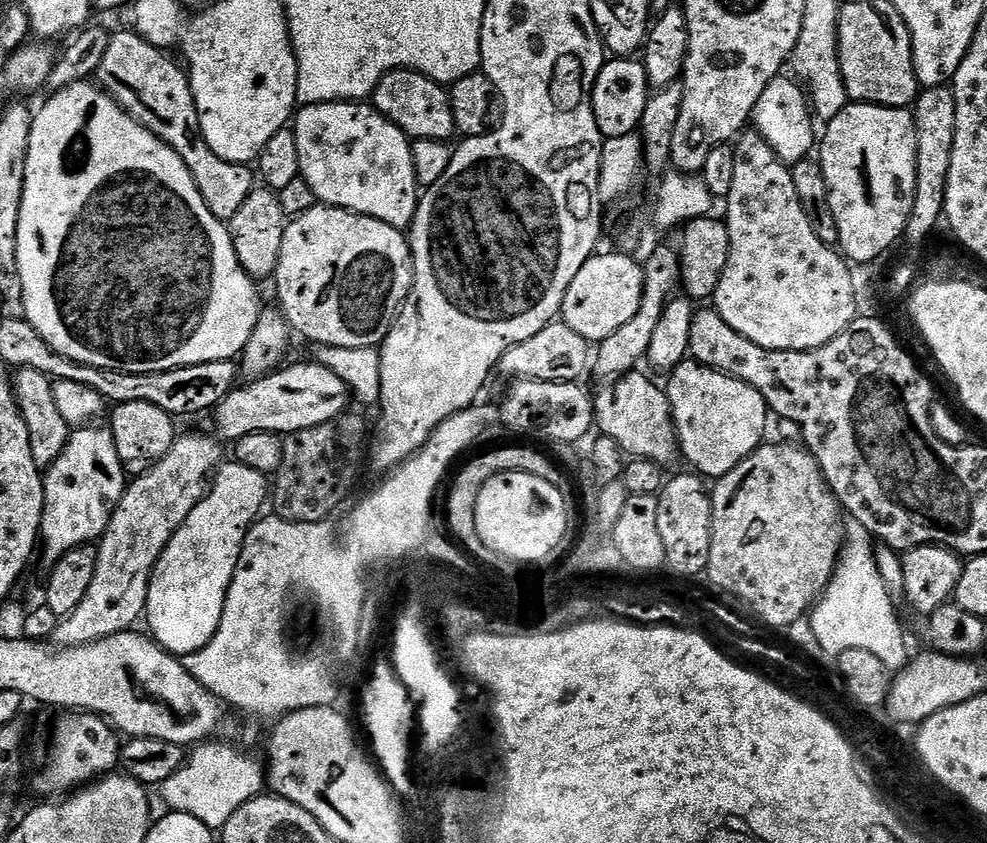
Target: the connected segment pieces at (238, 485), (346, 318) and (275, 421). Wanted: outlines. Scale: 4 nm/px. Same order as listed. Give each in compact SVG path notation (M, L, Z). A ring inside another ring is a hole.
M221 463L204 497L160 556L148 591L147 631L153 640L177 658L202 650L214 638L248 529L270 500L270 480L250 466Z
M317 206L306 210L306 214L289 219L284 226L282 234L282 254L278 254L278 266L274 277L276 284L276 296L280 299L278 303L279 311L285 320L288 321L293 333L301 332L306 339L310 340L313 345L325 344L328 347L344 348L375 348L379 349L388 336L388 331L401 308L404 307L405 300L412 290L412 249L410 240L401 229L390 226L381 220L375 220L369 216L359 216L356 212L348 212L344 208L329 208L327 206Z
M315 362L292 364L289 368L281 367L271 376L264 376L243 386L233 390L214 409L217 432L215 435L221 441L235 442L255 432L287 434L310 430L310 426L322 426L349 411L350 391L346 382Z

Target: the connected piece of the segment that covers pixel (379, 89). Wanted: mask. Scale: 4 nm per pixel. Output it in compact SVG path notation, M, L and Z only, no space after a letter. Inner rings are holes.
M401 70L383 76L372 91L370 103L381 116L398 126L412 140L451 141L457 135L454 114L445 85L435 84L421 72Z

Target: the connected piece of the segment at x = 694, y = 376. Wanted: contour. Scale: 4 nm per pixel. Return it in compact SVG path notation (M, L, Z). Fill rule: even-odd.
M695 362L679 364L667 380L679 451L701 477L726 475L765 443L764 431L770 421L768 404L749 384Z

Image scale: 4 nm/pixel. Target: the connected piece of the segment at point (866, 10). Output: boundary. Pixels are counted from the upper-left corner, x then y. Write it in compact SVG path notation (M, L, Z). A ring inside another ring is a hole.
M845 3L840 9L838 27L838 67L849 101L877 104L883 108L911 109L921 86L914 74L912 35L895 7L875 8L872 4Z

